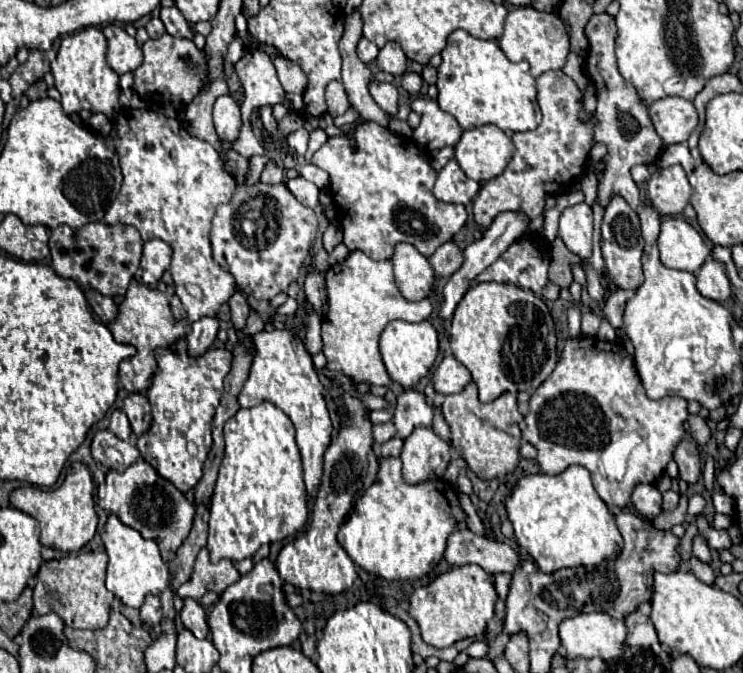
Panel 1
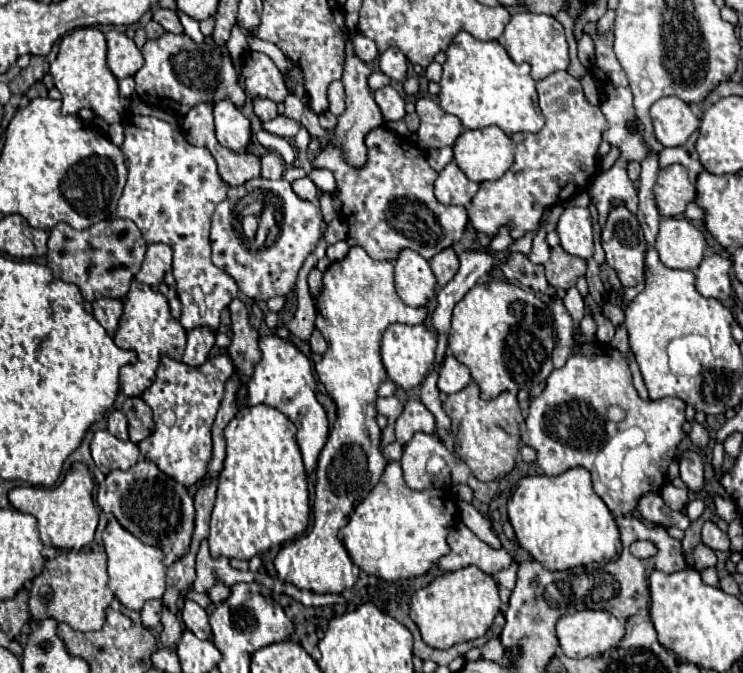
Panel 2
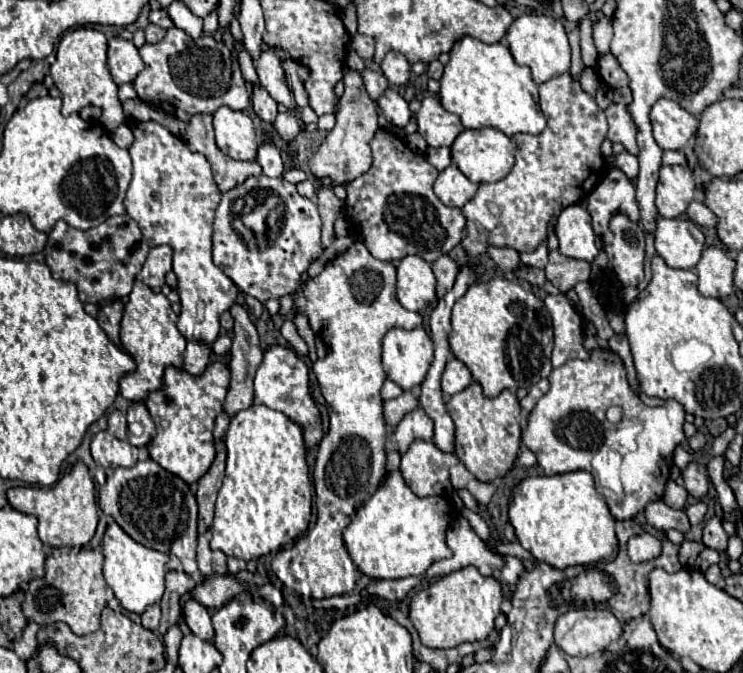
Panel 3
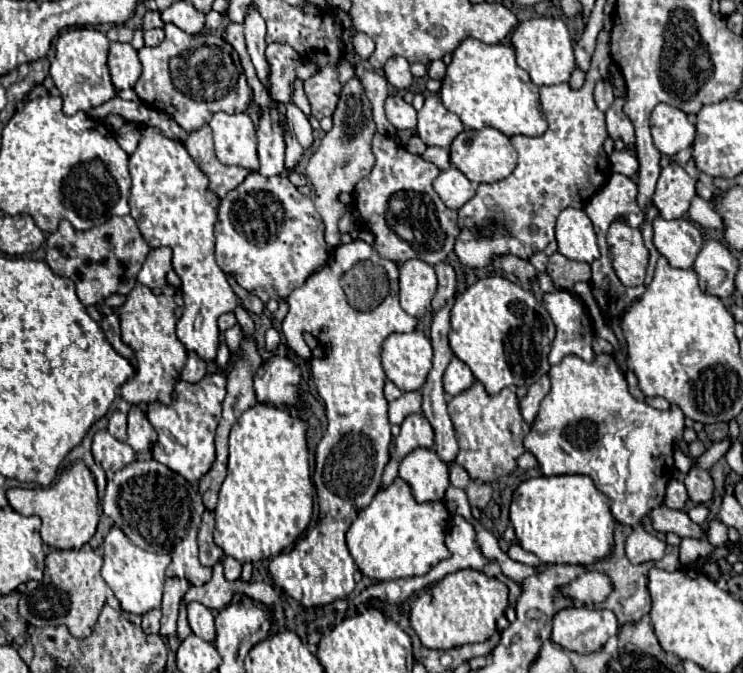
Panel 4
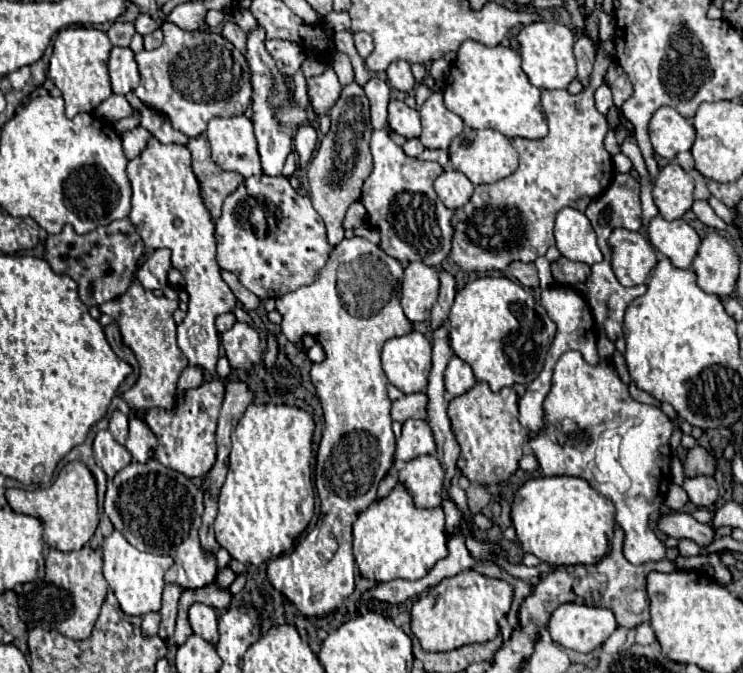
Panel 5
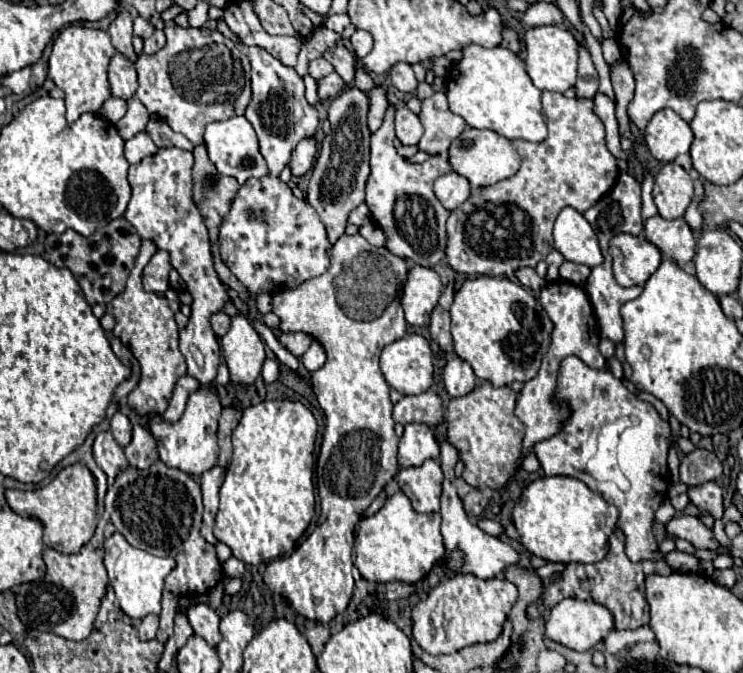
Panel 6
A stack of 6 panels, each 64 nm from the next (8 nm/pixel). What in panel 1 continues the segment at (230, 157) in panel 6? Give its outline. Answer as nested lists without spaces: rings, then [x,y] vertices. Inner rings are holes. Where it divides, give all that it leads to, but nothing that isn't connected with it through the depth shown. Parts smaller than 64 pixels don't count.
[[[226,94],[216,98],[214,104],[214,126],[220,138],[224,140],[236,140],[242,120],[240,120],[240,106],[236,104],[236,100]]]

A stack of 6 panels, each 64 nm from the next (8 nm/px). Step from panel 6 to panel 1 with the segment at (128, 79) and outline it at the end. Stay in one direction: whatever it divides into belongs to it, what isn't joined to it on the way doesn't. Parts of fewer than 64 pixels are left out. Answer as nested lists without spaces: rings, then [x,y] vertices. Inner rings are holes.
[[[108,24],[102,32],[108,40],[108,64],[114,72],[126,74],[142,64],[140,46],[124,28],[116,24]]]

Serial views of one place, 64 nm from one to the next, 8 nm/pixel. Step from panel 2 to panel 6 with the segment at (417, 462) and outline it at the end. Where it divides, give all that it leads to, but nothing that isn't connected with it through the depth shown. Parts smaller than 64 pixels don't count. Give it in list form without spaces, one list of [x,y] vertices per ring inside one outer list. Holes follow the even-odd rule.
[[[426,460],[422,466],[400,468],[396,482],[412,500],[416,512],[438,512],[442,492],[442,470],[436,460]]]

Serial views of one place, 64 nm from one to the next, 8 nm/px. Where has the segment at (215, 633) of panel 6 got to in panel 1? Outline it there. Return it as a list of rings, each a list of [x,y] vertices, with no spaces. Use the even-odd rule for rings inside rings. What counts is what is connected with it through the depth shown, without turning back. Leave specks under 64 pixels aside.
[[[184,598],[184,608],[180,612],[180,620],[182,620],[184,628],[188,628],[196,638],[206,638],[208,636],[206,612],[202,610],[202,606],[196,600]]]

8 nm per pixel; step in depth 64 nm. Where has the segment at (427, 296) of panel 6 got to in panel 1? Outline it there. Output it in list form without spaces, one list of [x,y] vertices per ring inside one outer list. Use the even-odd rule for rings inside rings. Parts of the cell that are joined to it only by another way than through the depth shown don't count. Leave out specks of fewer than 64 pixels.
[[[396,244],[392,264],[396,286],[406,300],[422,300],[430,294],[434,284],[432,266],[428,258],[422,256],[412,244]]]

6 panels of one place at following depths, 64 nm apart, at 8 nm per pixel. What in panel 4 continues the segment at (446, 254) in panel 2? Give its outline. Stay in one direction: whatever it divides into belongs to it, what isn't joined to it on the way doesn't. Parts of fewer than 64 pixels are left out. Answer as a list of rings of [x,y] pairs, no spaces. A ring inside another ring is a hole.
[[[440,262],[434,266],[438,276],[438,292],[432,300],[432,310],[438,310],[444,306],[446,300],[450,300],[456,294],[456,272],[448,262]]]

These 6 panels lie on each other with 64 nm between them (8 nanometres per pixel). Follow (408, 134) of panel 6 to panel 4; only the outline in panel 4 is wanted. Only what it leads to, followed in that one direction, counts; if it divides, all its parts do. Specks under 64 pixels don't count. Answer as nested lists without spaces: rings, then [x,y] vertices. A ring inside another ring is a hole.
[[[398,94],[388,96],[386,100],[386,116],[390,120],[390,124],[398,130],[414,130],[416,128],[416,110],[406,104]]]

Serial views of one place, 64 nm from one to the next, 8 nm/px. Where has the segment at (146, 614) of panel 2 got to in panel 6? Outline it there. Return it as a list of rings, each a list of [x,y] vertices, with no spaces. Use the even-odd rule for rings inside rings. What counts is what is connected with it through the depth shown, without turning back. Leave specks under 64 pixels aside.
[[[148,614],[146,618],[142,618],[142,624],[138,628],[140,640],[152,640],[152,638],[156,638],[156,630],[158,630],[158,616]]]

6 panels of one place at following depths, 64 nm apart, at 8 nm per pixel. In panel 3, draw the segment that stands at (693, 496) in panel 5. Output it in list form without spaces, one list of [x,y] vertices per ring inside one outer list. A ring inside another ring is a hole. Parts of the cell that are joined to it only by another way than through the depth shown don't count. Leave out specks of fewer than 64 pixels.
[[[690,462],[684,470],[682,470],[682,480],[686,490],[694,496],[694,498],[702,498],[708,492],[708,474],[706,474],[706,466],[700,466],[698,462]]]

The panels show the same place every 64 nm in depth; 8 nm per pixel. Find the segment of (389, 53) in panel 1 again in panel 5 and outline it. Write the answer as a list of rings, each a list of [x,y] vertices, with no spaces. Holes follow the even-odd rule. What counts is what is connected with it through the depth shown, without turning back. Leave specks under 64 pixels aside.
[[[394,60],[388,70],[386,70],[388,82],[392,88],[400,90],[400,92],[410,92],[416,84],[412,72],[410,72],[410,64],[406,60]]]

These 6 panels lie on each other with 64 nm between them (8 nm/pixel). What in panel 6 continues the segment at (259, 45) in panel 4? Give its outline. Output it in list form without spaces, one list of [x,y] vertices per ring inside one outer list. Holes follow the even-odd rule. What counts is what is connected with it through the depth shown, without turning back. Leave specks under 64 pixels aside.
[[[250,46],[248,60],[252,64],[252,100],[246,108],[246,118],[254,126],[260,142],[260,154],[272,176],[280,176],[282,168],[290,162],[290,154],[304,136],[312,136],[318,128],[316,108],[304,98],[304,82],[294,68],[286,68],[264,48]]]

